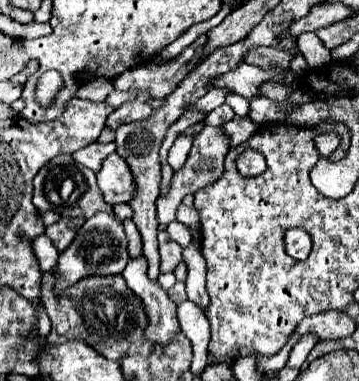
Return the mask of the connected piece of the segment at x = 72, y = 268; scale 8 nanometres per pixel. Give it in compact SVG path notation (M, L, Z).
M96 213L96 217L88 219L80 227L72 245L64 253L60 253L60 257L58 257L58 281L56 281L54 291L56 291L56 295L60 295L62 289L76 283L76 279L80 279L80 277L118 275L118 273L122 273L122 269L126 267L128 261L130 261L130 257L126 251L126 235L124 235L122 221L108 215L108 213Z

